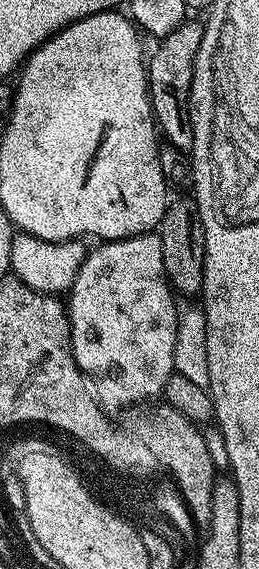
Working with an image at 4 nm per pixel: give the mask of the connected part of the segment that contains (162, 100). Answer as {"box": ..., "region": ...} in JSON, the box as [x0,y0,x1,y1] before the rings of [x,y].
{"box":[148,20,205,150],"region":[[[201,20],[183,21],[176,31],[157,42],[158,50],[148,57],[148,76],[150,78],[150,105],[154,109],[154,119],[161,136],[180,150],[194,148],[194,128],[190,118],[190,92],[196,59],[200,51],[200,39],[204,39],[205,24]]]}

